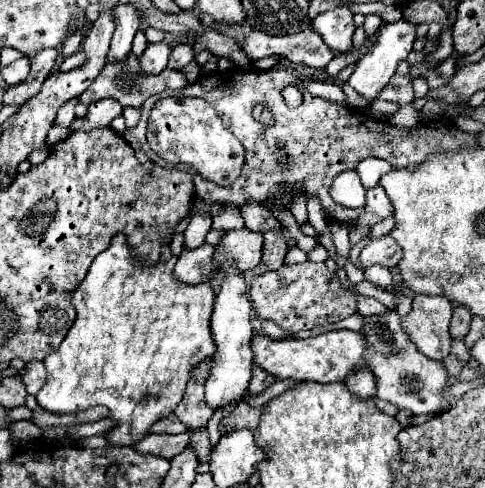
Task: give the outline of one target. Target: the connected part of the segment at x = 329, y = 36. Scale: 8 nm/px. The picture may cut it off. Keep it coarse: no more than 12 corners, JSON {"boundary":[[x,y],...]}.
{"boundary":[[346,6],[318,14],[312,28],[334,52],[352,48]]}

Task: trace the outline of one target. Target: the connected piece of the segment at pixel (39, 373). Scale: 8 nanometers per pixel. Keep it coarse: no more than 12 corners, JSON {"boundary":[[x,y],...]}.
{"boundary":[[28,362],[22,374],[26,392],[36,396],[46,382],[42,362]]}

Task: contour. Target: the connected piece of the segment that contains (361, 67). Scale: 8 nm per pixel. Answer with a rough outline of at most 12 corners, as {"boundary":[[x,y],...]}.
{"boundary":[[384,22],[348,84],[374,100],[412,52],[416,24]]}

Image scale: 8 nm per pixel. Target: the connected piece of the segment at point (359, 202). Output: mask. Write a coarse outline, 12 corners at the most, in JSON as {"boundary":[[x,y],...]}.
{"boundary":[[356,170],[342,172],[330,196],[342,192],[342,204],[364,206],[364,186]]}

